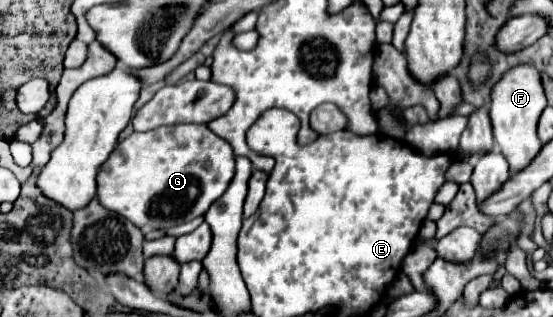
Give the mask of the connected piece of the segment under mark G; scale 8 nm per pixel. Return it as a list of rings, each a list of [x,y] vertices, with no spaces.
[[[207,124],[161,126],[149,132],[133,132],[129,138],[117,144],[97,174],[97,198],[105,208],[125,216],[139,228],[149,226],[155,230],[167,230],[205,214],[207,208],[227,190],[233,174],[235,154],[231,144],[213,134]]]

